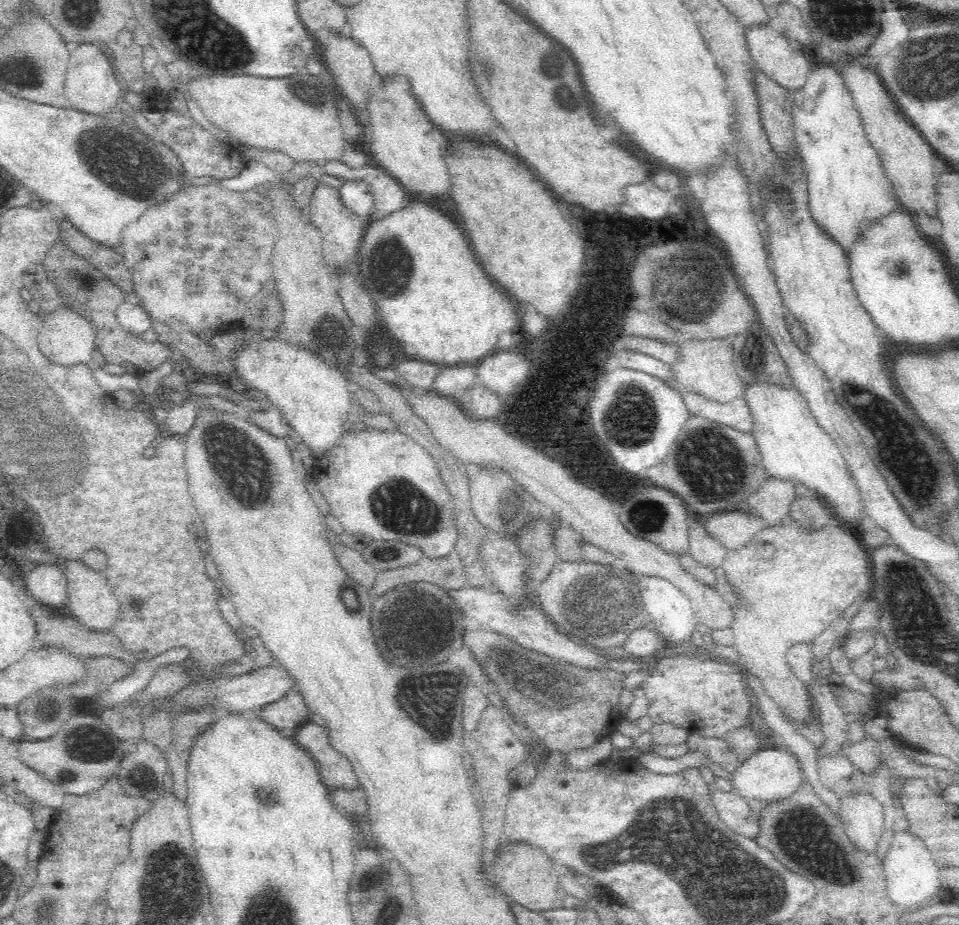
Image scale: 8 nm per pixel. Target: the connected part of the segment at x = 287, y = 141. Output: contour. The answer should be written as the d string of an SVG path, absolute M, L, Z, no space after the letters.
M202 76L200 80L190 80L190 86L185 86L189 92L190 98L194 100L194 104L199 106L202 110L202 116L220 132L226 134L226 140L231 144L244 144L252 146L253 148L270 148L270 150L278 150L287 156L290 156L295 163L308 162L316 165L322 164L326 161L340 160L343 156L343 152L347 149L345 141L343 140L342 126L337 117L337 112L330 106L324 106L324 104L310 104L310 102L304 102L300 98L296 98L294 94L288 92L288 80L282 78L282 80L272 80L272 78L256 78L256 76L232 76L232 78L226 78L226 76Z

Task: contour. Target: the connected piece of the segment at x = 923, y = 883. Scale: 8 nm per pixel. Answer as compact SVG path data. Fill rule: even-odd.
M896 832L894 838L890 840L890 848L882 860L884 872L888 878L888 896L900 904L900 906L912 906L916 902L922 902L924 898L932 896L936 888L940 886L938 880L938 868L926 850L924 842L910 832Z

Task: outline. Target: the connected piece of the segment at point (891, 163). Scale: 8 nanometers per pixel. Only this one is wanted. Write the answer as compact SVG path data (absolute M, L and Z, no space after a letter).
M846 56L839 60L837 65L839 73L854 94L856 104L861 110L864 125L868 127L868 139L872 140L872 145L884 159L897 201L912 213L922 208L926 215L934 218L936 213L936 198L932 192L934 150L918 128L914 128L915 125L908 119L905 109L894 99L877 67L864 66L863 62L858 61L858 56Z

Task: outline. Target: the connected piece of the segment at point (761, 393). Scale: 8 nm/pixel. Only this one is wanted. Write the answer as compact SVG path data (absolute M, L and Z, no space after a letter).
M750 382L744 384L744 400L752 416L752 434L758 442L758 450L764 460L764 468L768 470L770 476L776 478L794 478L802 480L804 484L812 484L812 488L822 496L834 509L835 516L844 522L854 522L856 524L863 518L860 510L860 501L856 495L856 489L848 477L844 459L838 453L838 447L824 433L822 427L816 424L815 416L809 407L808 401L800 394L800 391L793 385L786 386L779 382Z

